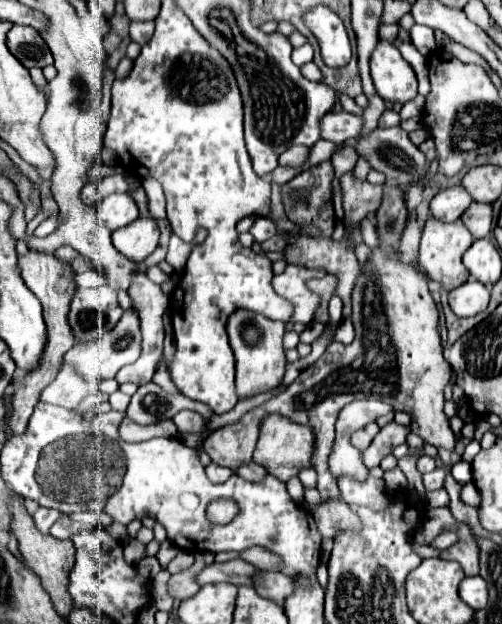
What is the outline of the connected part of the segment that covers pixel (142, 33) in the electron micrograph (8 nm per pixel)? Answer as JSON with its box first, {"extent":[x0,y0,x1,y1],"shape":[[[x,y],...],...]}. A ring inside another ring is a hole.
{"extent":[130,22,154,46],"shape":[[[132,22],[130,24],[130,40],[144,46],[154,34],[154,22]]]}

